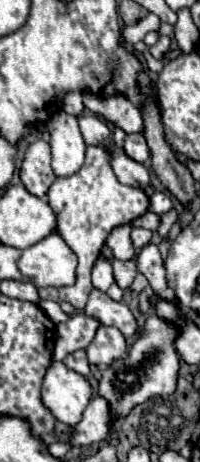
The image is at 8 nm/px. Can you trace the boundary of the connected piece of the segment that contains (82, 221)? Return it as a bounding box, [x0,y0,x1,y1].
[39,147,149,309]

